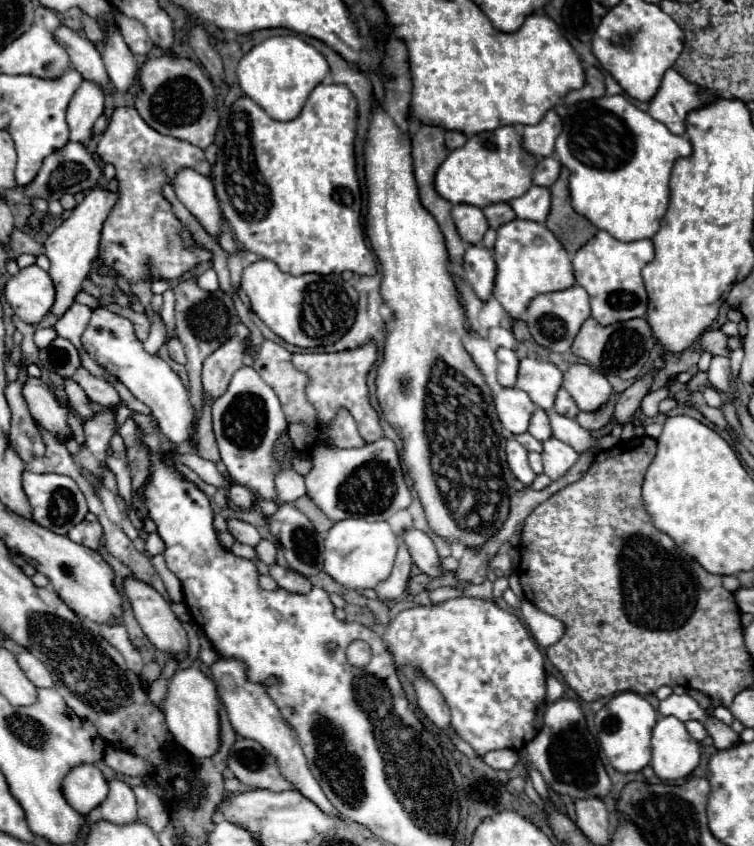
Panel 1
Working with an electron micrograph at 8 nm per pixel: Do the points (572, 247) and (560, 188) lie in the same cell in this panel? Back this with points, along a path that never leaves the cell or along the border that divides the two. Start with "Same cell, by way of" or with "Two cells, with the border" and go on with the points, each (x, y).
Same cell, by way of (561, 218)

